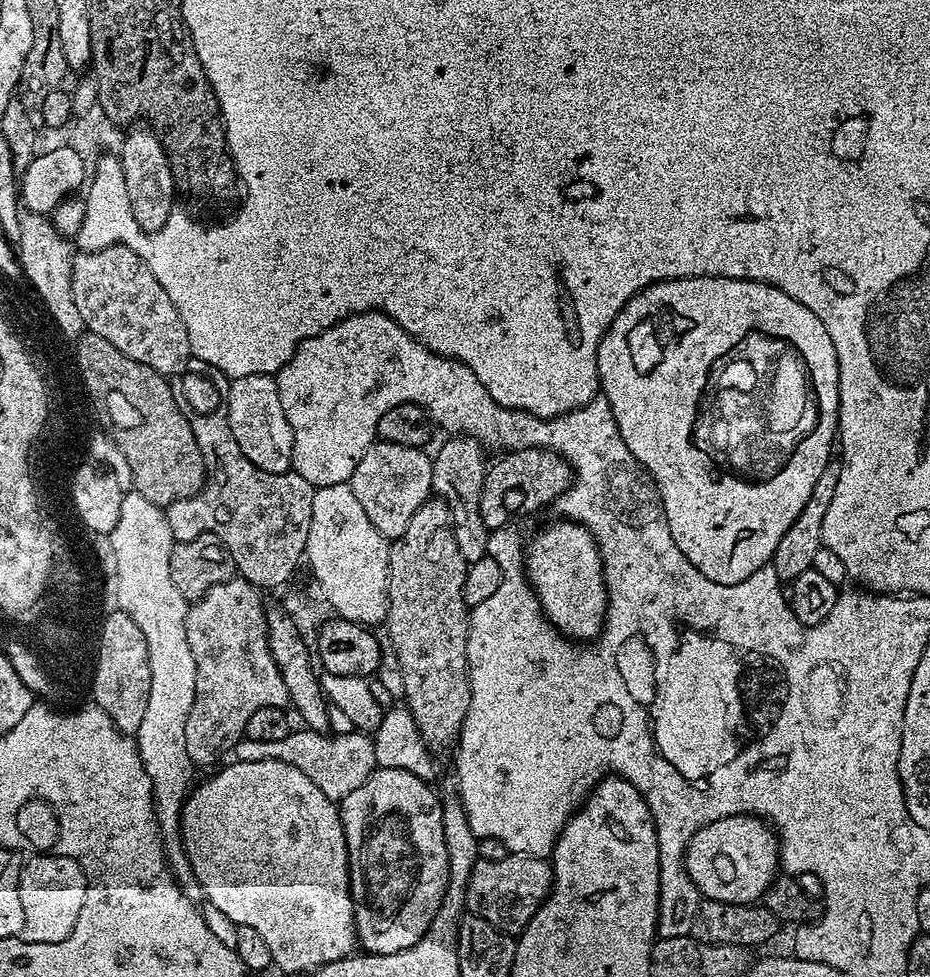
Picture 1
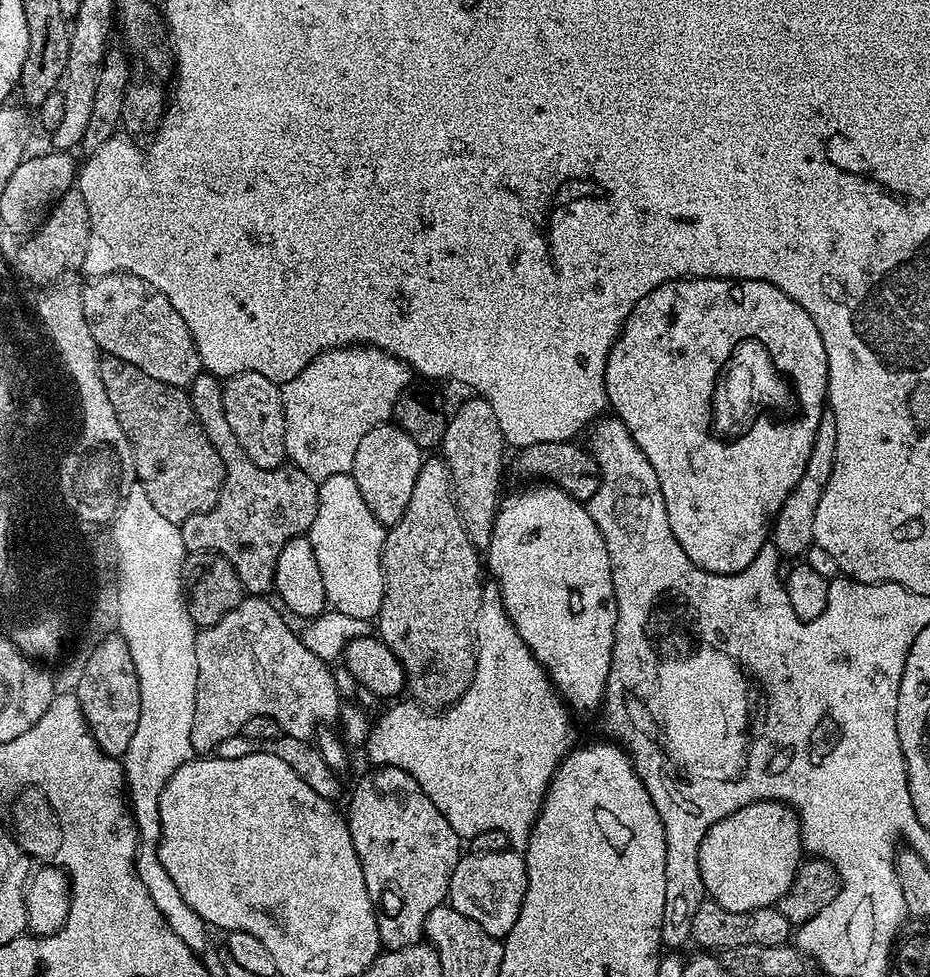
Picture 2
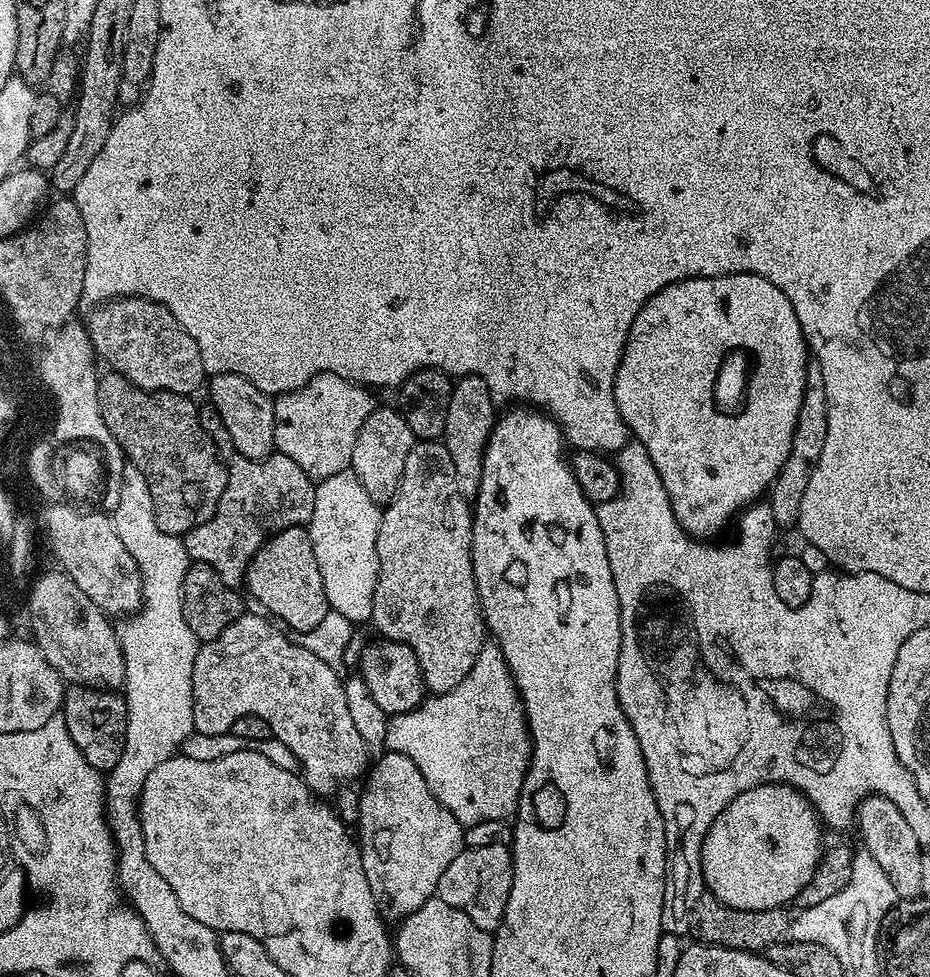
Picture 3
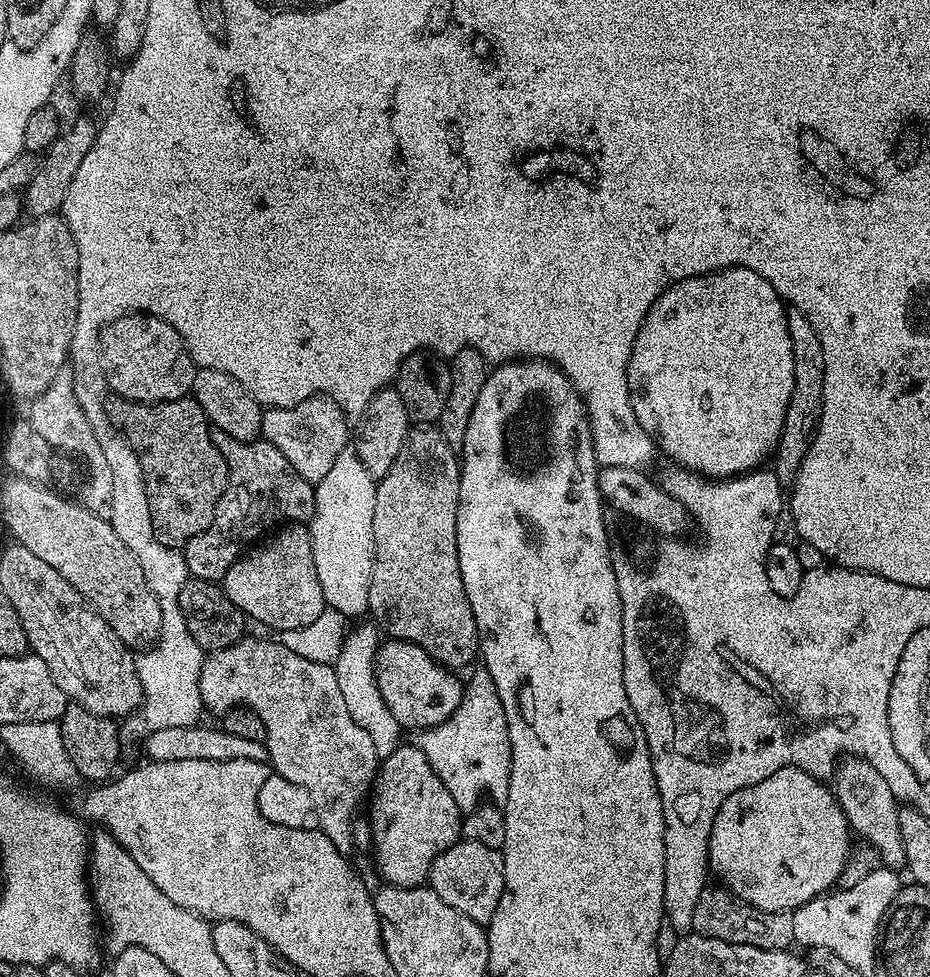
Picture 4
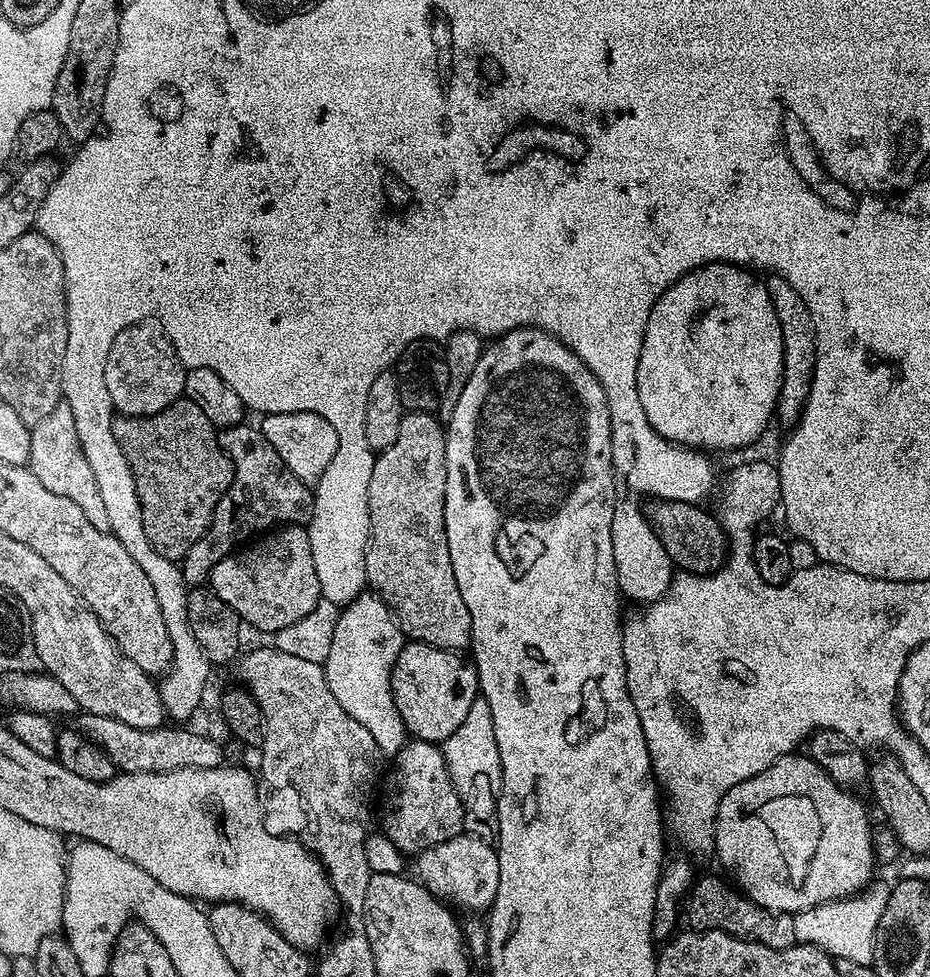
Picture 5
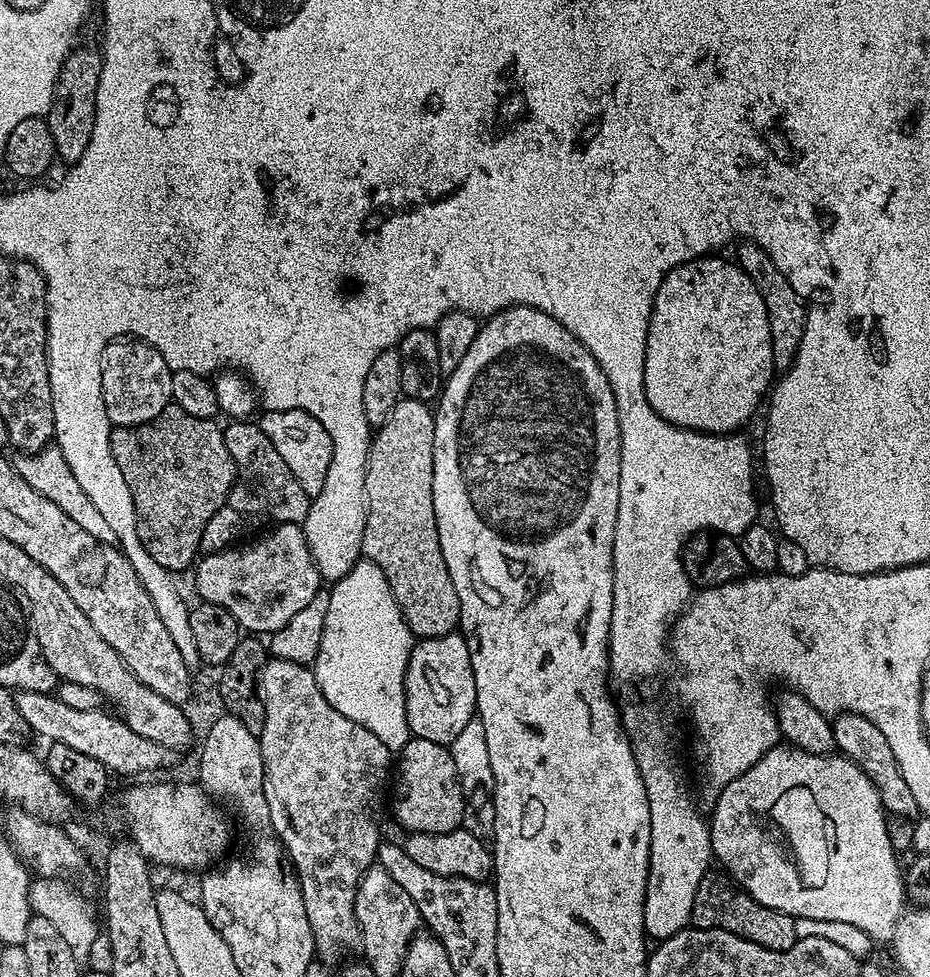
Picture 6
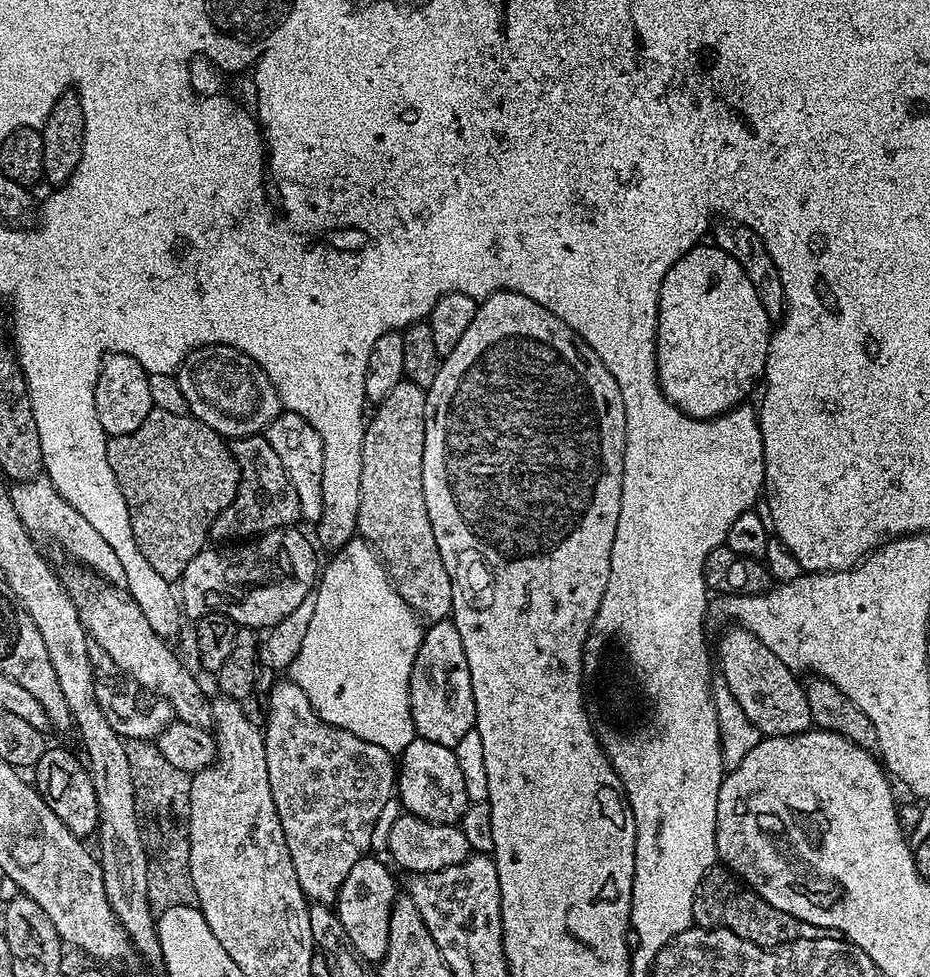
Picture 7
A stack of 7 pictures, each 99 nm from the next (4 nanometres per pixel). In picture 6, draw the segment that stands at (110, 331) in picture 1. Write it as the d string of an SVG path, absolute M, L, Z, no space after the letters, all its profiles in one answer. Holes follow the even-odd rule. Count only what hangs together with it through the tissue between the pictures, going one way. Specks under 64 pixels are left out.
M135 338L113 340L104 347L100 385L106 414L113 426L132 428L158 418L172 404L172 369L162 354Z

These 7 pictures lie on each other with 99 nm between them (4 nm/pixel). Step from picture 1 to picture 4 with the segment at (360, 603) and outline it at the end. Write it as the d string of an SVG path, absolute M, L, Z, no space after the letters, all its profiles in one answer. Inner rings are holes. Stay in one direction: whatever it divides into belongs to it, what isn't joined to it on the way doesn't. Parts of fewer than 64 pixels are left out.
M349 446L338 454L334 466L316 485L316 509L310 523L308 533L312 539L314 550L314 570L318 570L318 582L322 586L322 598L325 605L338 610L343 616L355 618L368 612L370 598L370 574L376 561L374 554L374 498L377 481L362 464L362 458L356 456L355 447Z

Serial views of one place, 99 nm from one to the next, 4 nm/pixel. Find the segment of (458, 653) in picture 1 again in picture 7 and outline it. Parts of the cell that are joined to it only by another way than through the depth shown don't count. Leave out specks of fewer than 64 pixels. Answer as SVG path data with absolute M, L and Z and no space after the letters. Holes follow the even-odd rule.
M403 379L386 394L384 400L375 405L376 413L367 417L364 425L364 441L362 442L362 490L360 491L360 501L358 502L358 518L356 519L357 533L367 540L376 549L380 559L384 562L384 567L388 570L388 577L392 579L392 585L402 594L402 598L416 612L417 616L428 622L446 620L452 614L452 583L450 574L446 574L446 562L442 562L442 554L438 554L438 542L434 542L434 530L430 526L430 514L426 514L426 498L422 494L422 446L424 445L424 407L426 406L425 389L419 388L414 382Z

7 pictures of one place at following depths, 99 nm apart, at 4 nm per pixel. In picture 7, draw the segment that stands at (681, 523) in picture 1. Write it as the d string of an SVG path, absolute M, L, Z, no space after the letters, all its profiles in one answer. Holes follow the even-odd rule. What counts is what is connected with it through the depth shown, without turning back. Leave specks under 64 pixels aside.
M701 242L696 247L691 248L662 278L660 287L660 297L656 303L656 373L660 379L660 388L666 394L666 398L676 408L682 409L688 416L693 416L699 420L709 420L715 416L721 416L723 412L728 412L735 408L737 404L743 404L749 399L752 387L757 387L758 381L764 375L766 366L766 354L768 353L768 338L770 335L770 321L766 310L762 310L762 302L758 302L758 294L754 286L750 283L750 278L746 278L746 270L726 254L726 250L717 248L715 243Z

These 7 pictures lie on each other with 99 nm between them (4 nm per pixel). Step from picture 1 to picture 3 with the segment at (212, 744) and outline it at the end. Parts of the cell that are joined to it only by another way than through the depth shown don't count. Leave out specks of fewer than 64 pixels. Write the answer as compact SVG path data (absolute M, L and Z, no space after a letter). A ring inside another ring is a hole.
M259 615L240 616L230 622L218 638L205 640L197 647L192 671L192 727L202 735L218 735L231 732L234 722L243 716L262 718L262 722L270 726L273 737L283 742L290 754L294 754L309 790L320 798L335 797L340 787L359 781L370 764L366 742L350 718L345 681L340 681L341 673L337 669L326 666L322 658L301 648L267 615Z

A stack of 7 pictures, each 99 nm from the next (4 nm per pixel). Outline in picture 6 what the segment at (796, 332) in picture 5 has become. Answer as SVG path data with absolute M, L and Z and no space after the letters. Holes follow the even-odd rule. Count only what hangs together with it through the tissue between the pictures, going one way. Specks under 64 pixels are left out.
M740 242L735 245L735 263L747 274L750 282L758 286L758 294L762 294L762 302L766 302L766 318L770 318L770 338L772 339L772 362L777 369L787 370L798 354L798 346L802 342L802 334L806 330L806 314L804 301L786 282L786 274L774 266L774 258L762 246L751 242Z

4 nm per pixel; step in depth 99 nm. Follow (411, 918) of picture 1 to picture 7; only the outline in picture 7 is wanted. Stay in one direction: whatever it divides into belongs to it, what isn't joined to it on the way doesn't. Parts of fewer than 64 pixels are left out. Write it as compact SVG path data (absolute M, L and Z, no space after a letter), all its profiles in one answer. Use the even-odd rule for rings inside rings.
M415 739L398 756L398 800L404 803L403 811L435 824L459 825L462 814L468 809L464 768L458 766L453 749L438 746L438 742Z

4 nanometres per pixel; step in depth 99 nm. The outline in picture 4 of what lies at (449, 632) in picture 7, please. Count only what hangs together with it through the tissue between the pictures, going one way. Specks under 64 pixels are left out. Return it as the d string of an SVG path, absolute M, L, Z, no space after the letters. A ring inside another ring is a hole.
M385 639L376 652L374 674L387 709L394 714L395 721L404 730L438 726L446 722L446 718L450 718L450 714L454 714L462 702L464 684L456 677L459 675L426 654L422 646L409 640Z

